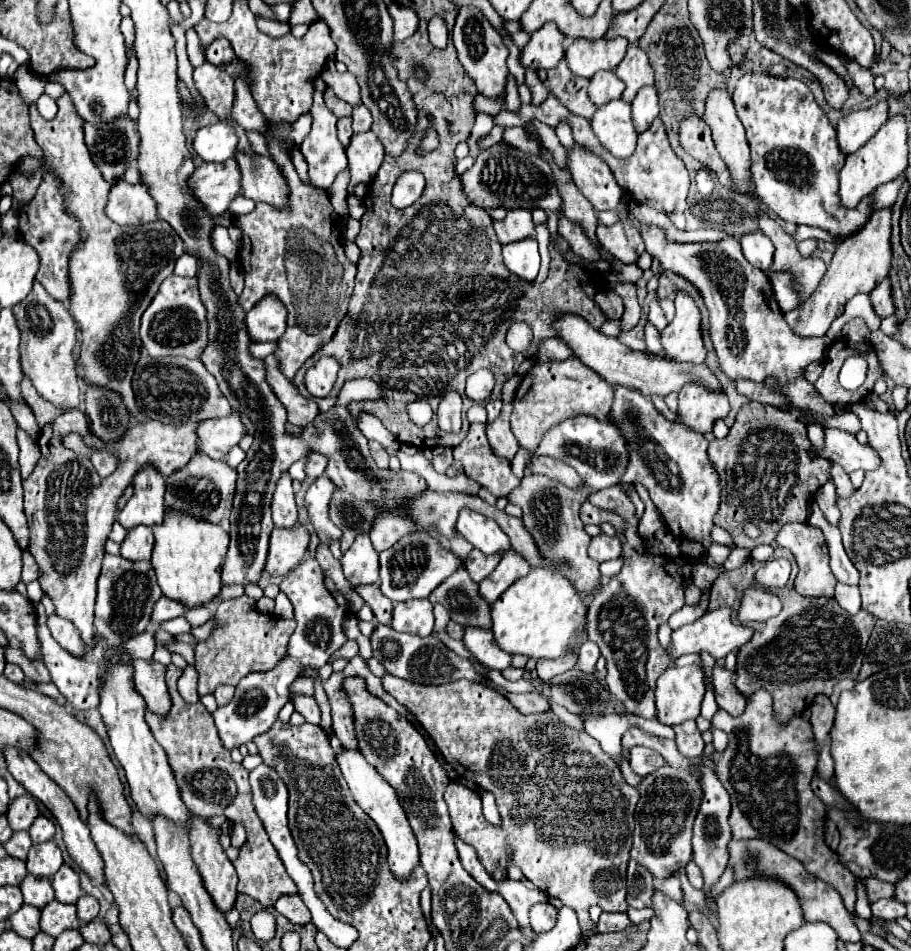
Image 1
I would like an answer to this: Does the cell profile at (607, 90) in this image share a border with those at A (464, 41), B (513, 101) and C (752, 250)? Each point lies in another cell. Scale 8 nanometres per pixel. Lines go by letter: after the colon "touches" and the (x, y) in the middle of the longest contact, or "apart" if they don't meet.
A: apart
B: apart
C: apart

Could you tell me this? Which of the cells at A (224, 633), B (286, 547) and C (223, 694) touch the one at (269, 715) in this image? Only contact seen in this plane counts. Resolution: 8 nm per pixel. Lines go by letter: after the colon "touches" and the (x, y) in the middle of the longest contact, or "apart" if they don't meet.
A: touches (278, 661)
B: touches (294, 567)
C: touches (231, 699)

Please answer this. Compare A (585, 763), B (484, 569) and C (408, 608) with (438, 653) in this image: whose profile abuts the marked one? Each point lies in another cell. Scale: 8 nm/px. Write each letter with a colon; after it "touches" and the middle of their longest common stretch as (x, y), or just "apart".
A: touches (435, 684)
B: apart
C: touches (408, 634)

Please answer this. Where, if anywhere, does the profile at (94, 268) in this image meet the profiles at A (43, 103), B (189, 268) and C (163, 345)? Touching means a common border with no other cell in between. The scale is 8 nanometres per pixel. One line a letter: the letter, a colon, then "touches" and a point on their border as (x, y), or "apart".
A: touches (44, 117)
B: touches (177, 260)
C: touches (145, 310)

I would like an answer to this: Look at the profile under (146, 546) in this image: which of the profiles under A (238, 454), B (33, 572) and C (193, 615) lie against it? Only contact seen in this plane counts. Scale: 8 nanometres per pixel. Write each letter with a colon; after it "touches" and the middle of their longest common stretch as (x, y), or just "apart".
A: apart
B: apart
C: apart

